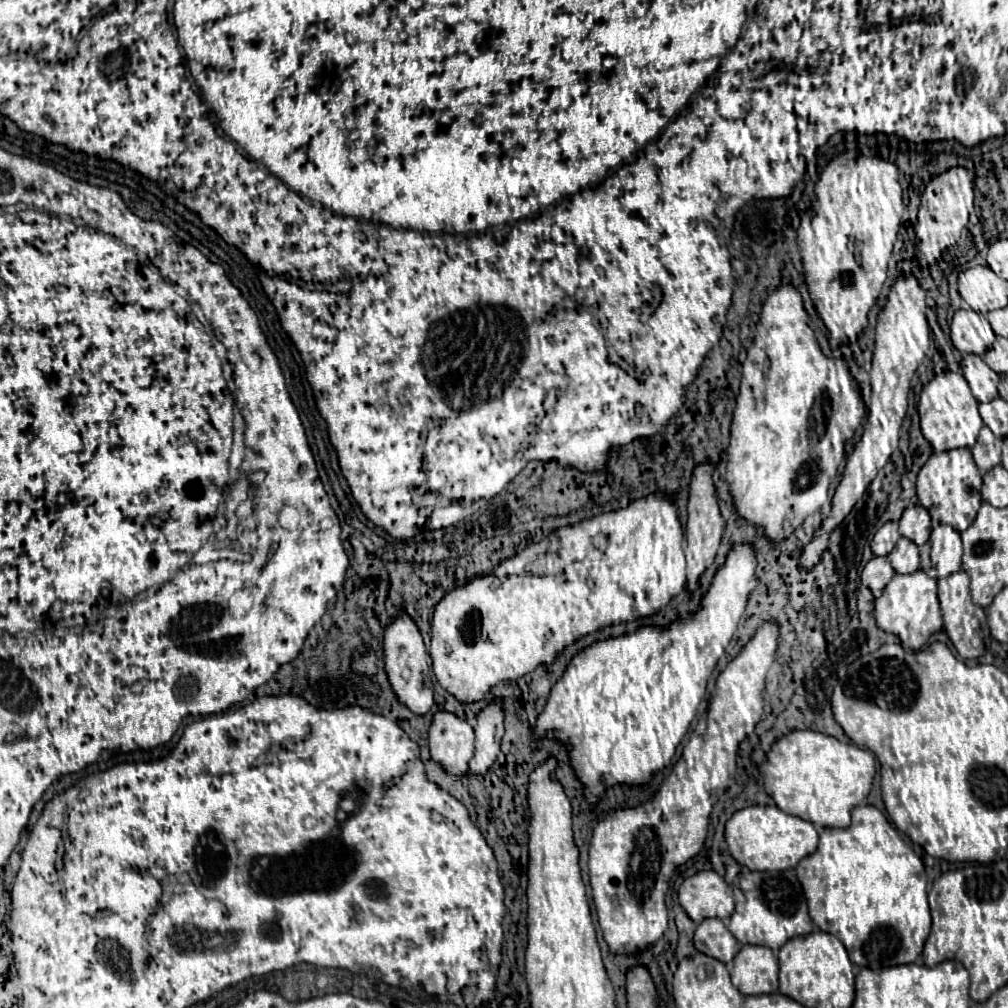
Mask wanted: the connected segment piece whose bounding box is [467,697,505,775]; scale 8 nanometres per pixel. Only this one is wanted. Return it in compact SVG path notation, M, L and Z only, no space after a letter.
M493 699L487 707L477 713L475 725L475 755L469 761L471 775L483 775L499 755L499 743L503 737L503 701Z

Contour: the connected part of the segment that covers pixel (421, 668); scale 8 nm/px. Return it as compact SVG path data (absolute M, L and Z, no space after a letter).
M399 609L399 615L385 627L383 661L385 661L385 671L389 675L391 687L397 693L399 701L417 715L425 715L427 711L431 711L433 681L431 681L429 663L427 663L427 649L415 621L403 609Z

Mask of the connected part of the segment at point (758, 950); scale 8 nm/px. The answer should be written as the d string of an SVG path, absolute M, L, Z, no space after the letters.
M743 945L729 963L733 985L743 995L763 995L779 989L777 985L777 957L769 947Z

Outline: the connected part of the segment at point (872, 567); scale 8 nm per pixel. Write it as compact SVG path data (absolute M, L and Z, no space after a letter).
M873 557L861 573L861 583L867 585L875 597L879 597L893 575L895 575L895 571L887 557Z

